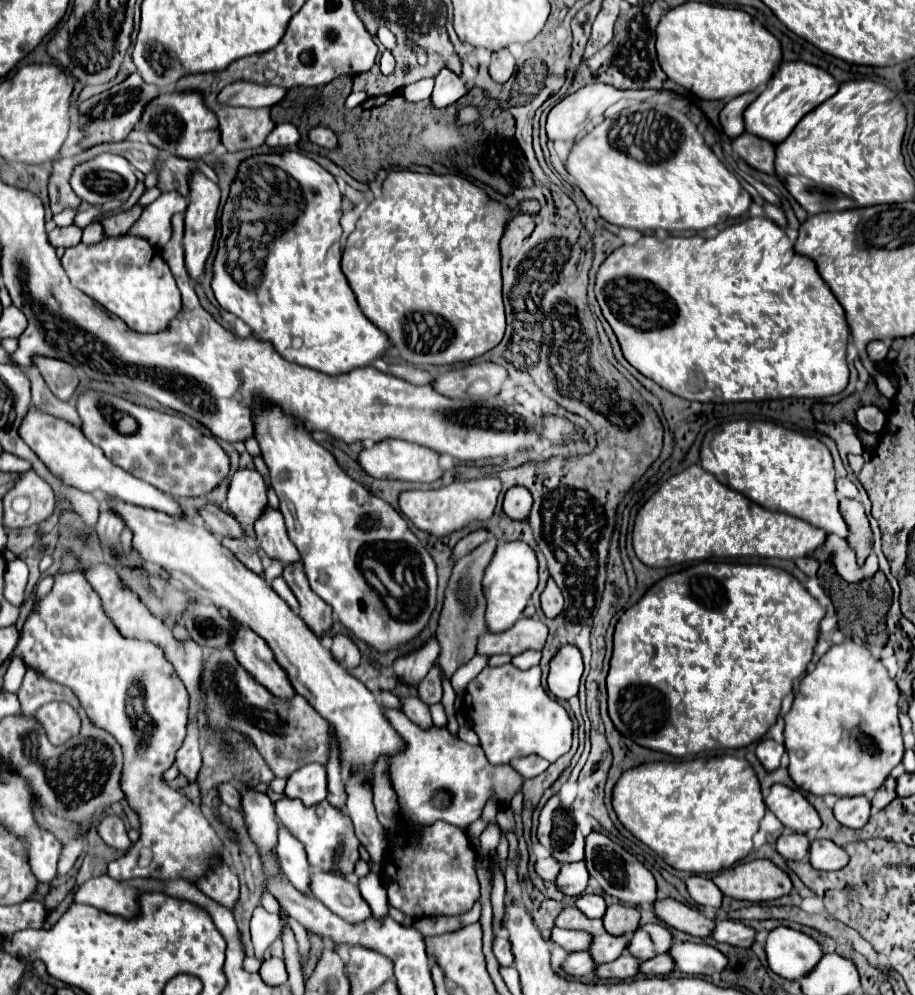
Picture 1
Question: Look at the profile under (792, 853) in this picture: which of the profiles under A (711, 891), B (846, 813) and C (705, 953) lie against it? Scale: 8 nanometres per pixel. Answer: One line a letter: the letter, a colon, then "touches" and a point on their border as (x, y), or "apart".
A: apart
B: apart
C: apart

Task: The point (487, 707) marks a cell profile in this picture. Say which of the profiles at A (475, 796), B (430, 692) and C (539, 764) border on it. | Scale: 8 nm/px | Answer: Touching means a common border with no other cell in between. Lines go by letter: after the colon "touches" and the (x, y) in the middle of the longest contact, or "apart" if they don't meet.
A: touches (488, 760)
B: apart
C: touches (531, 754)

